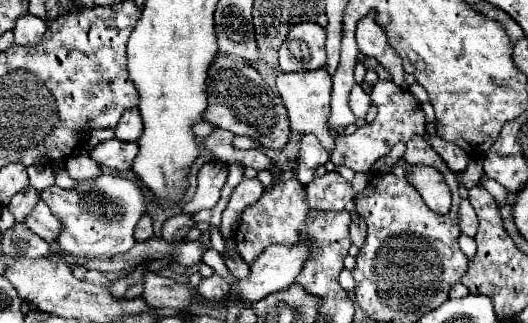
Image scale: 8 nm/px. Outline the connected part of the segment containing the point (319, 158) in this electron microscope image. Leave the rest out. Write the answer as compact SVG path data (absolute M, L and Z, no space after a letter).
M304 135L300 141L300 157L298 157L298 169L285 171L278 178L274 179L274 183L266 187L264 191L270 191L277 182L284 182L289 179L297 179L300 183L310 183L314 179L314 169L318 165L324 165L328 159L326 149L320 145L320 141L314 135Z

